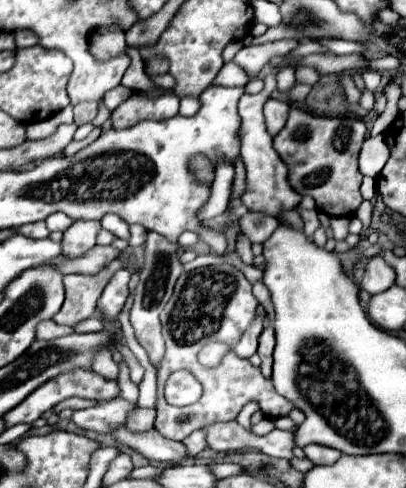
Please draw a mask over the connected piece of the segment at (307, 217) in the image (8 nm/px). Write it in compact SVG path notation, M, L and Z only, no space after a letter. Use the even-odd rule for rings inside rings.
M297 209L297 211L301 213L301 217L303 217L303 221L305 221L305 229L303 229L303 233L311 239L311 237L313 237L313 233L321 227L319 211L317 211L317 209L313 209L313 211L301 211L301 209Z

